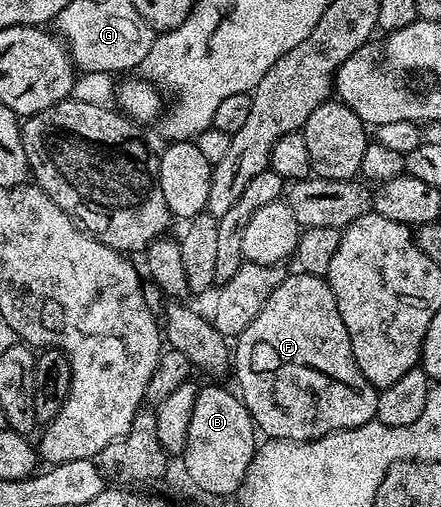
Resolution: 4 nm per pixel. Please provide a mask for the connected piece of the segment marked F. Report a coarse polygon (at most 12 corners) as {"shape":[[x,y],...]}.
{"shape":[[287,273],[232,346],[267,439],[375,421],[334,293]]}

